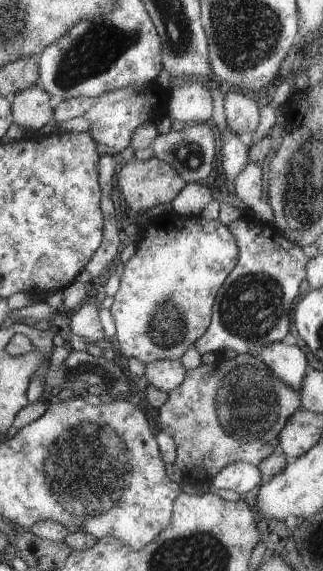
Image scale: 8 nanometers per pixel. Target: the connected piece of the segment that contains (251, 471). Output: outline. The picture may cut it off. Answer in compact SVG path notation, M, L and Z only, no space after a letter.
M237 462L220 471L210 486L227 491L232 489L241 496L252 498L264 482L264 475L259 466L249 462Z

